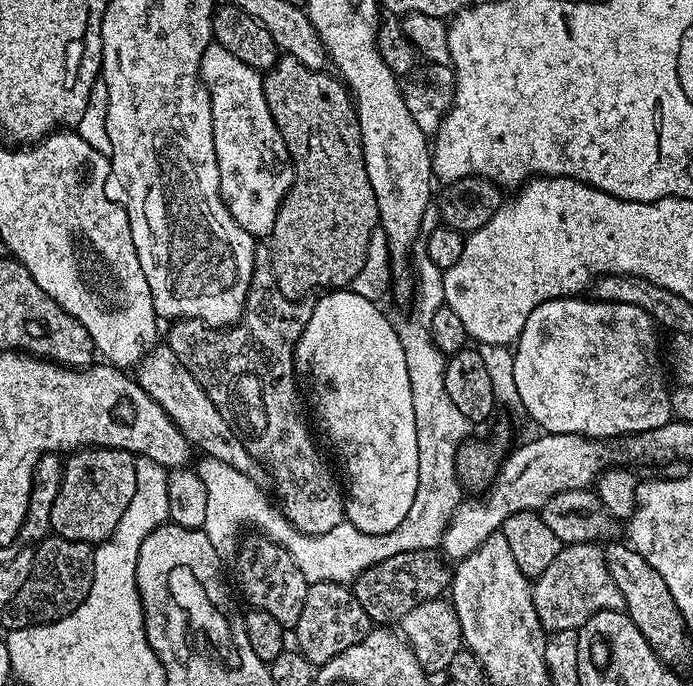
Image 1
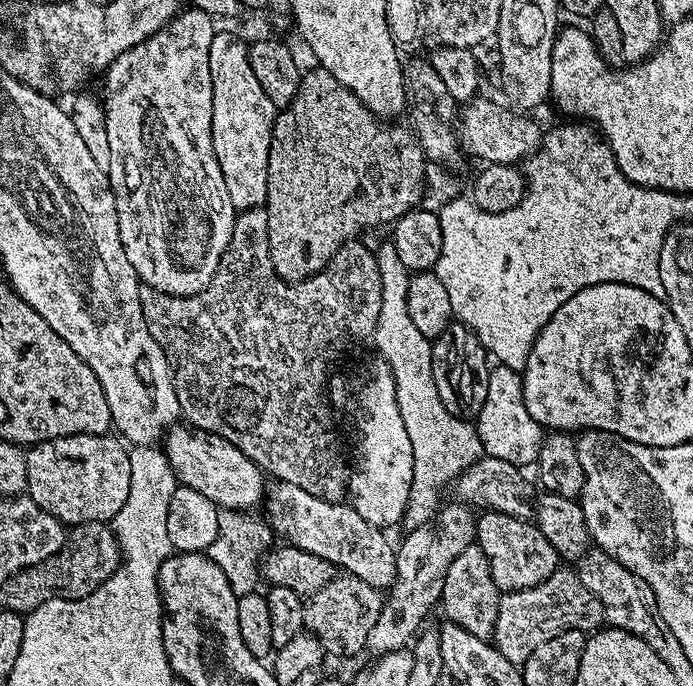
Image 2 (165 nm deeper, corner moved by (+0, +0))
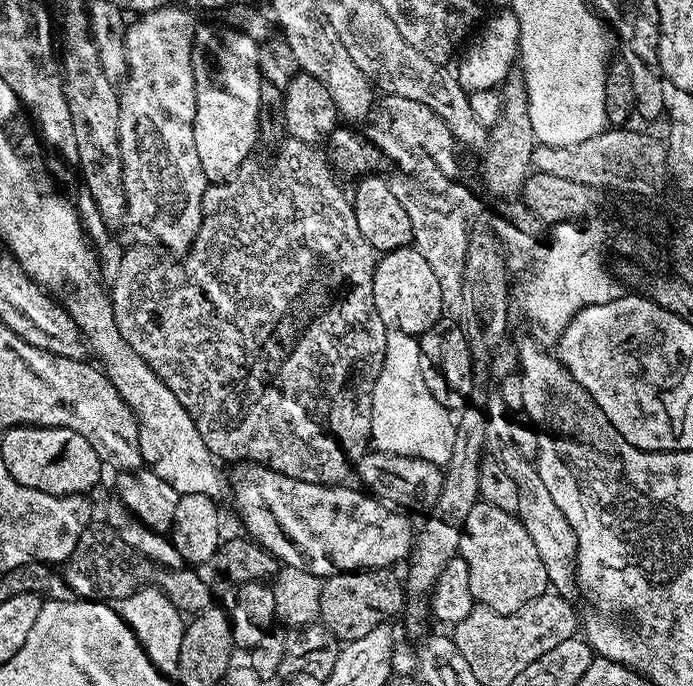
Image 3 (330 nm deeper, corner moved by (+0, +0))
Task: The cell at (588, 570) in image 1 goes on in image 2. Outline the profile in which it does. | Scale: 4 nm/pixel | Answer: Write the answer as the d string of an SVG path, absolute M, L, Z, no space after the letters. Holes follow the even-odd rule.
M557 566L554 574L538 582L538 586L530 586L521 592L505 592L501 595L494 643L496 649L511 664L523 666L526 658L530 658L530 654L538 650L542 642L550 642L550 638L566 630L591 634L604 623L604 607L600 599L586 586L582 586L577 573L571 567Z

